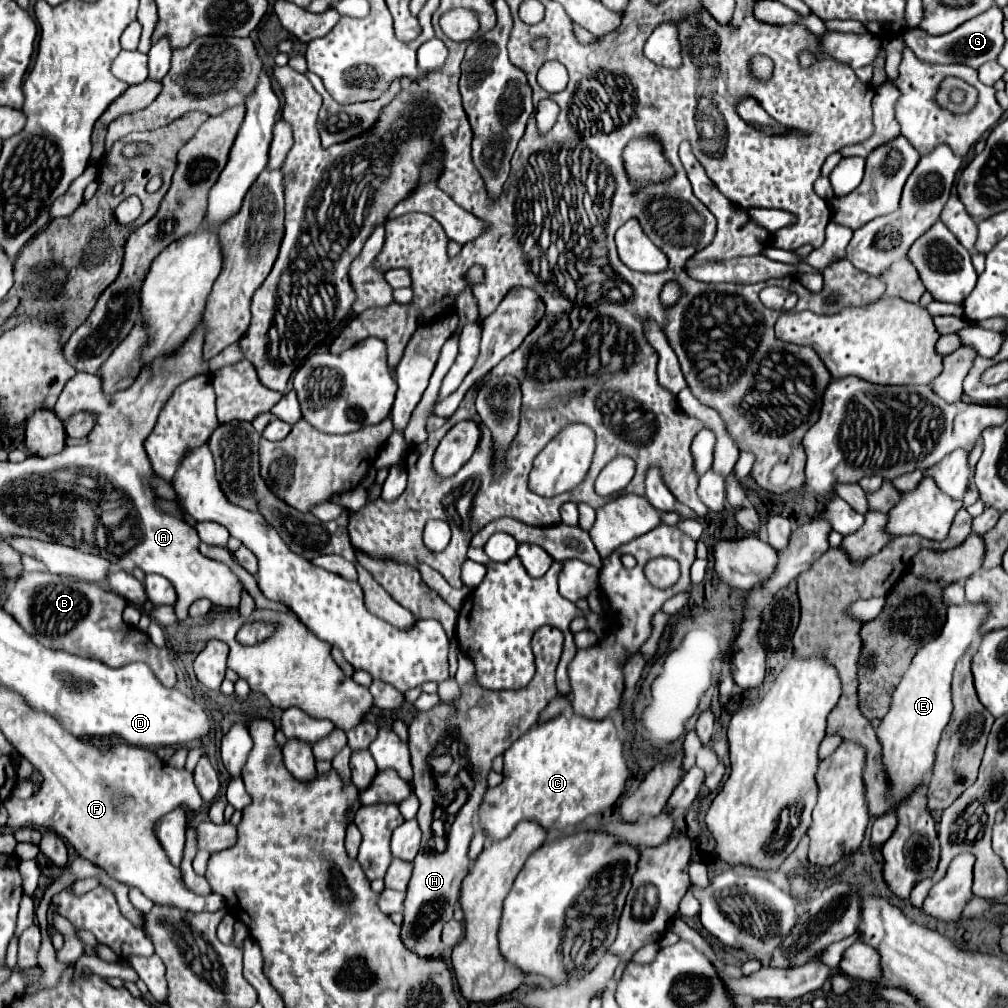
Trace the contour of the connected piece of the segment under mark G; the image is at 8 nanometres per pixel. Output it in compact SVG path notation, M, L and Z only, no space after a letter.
M991 6L987 12L967 20L959 28L955 28L953 32L943 34L943 36L931 36L919 28L905 30L903 36L905 36L907 46L915 52L915 56L919 56L919 60L925 60L929 64L967 64L971 68L979 68L981 64L985 64L989 60L997 60L997 56L1005 44L1003 12L999 6Z

